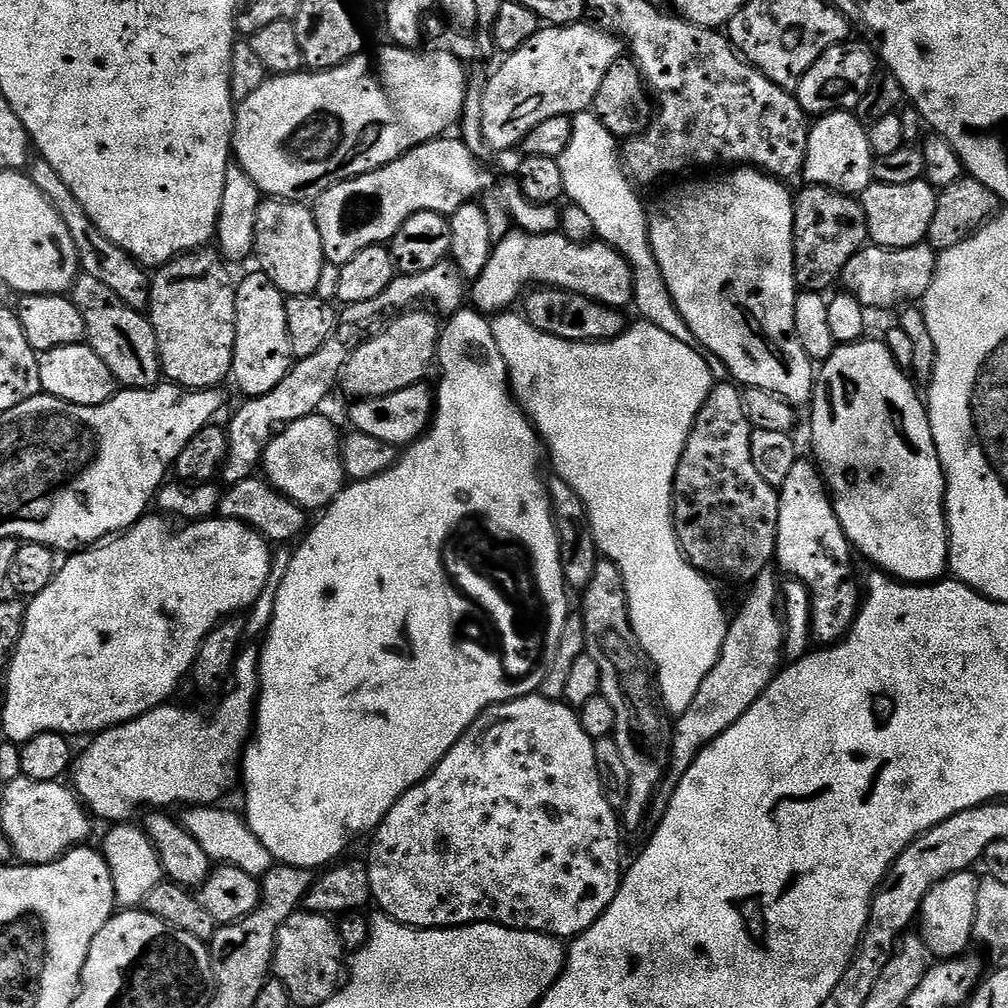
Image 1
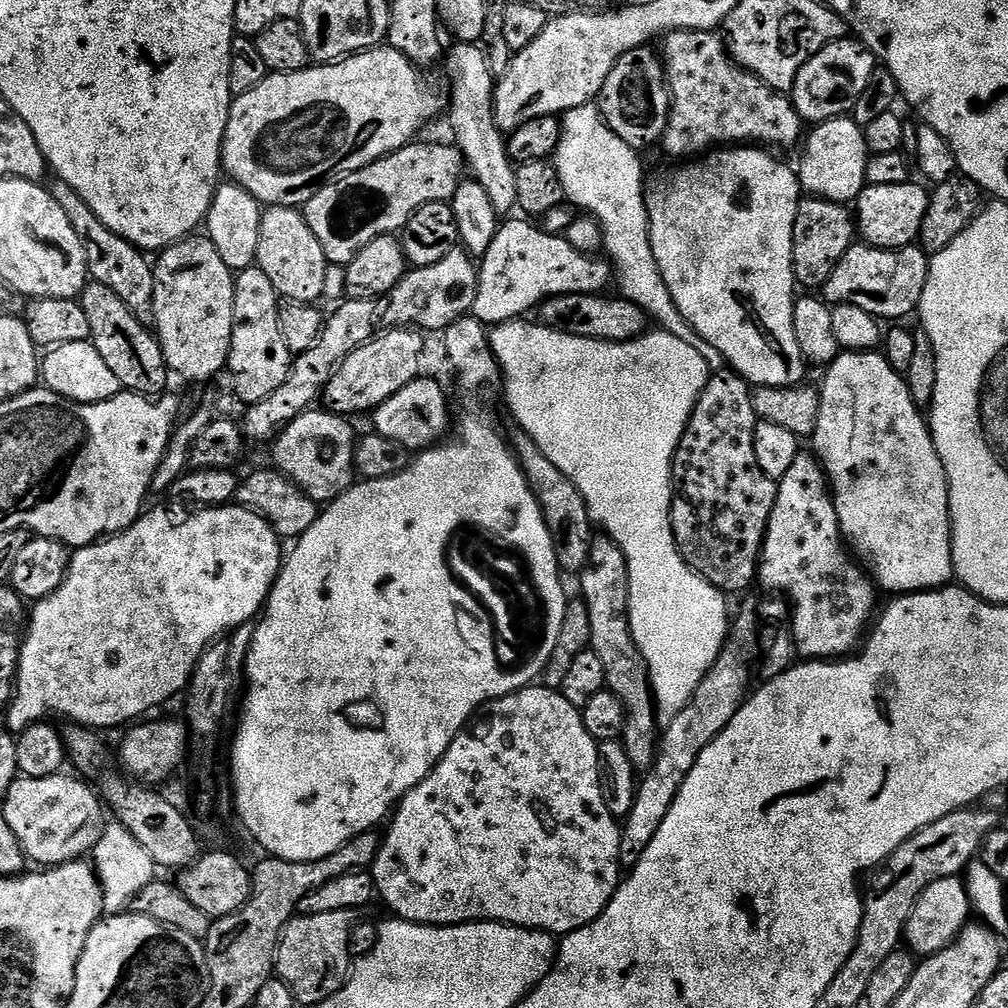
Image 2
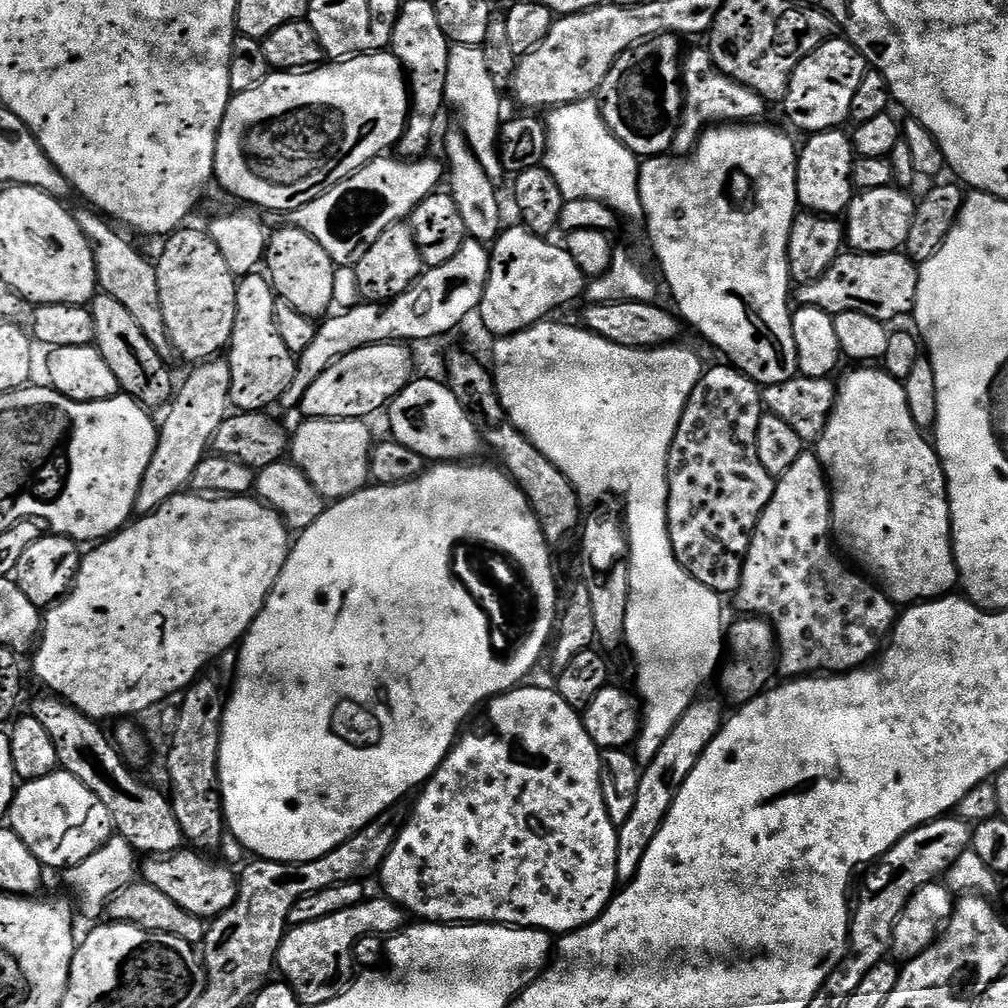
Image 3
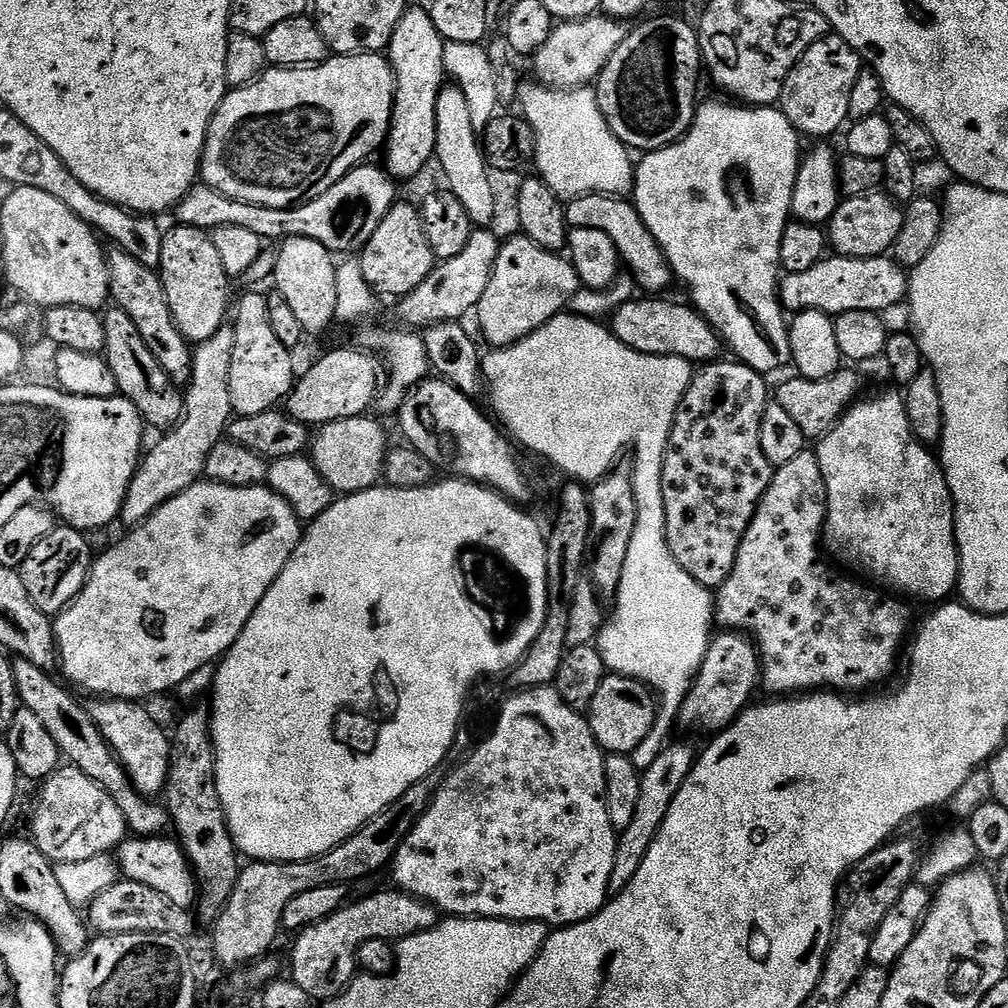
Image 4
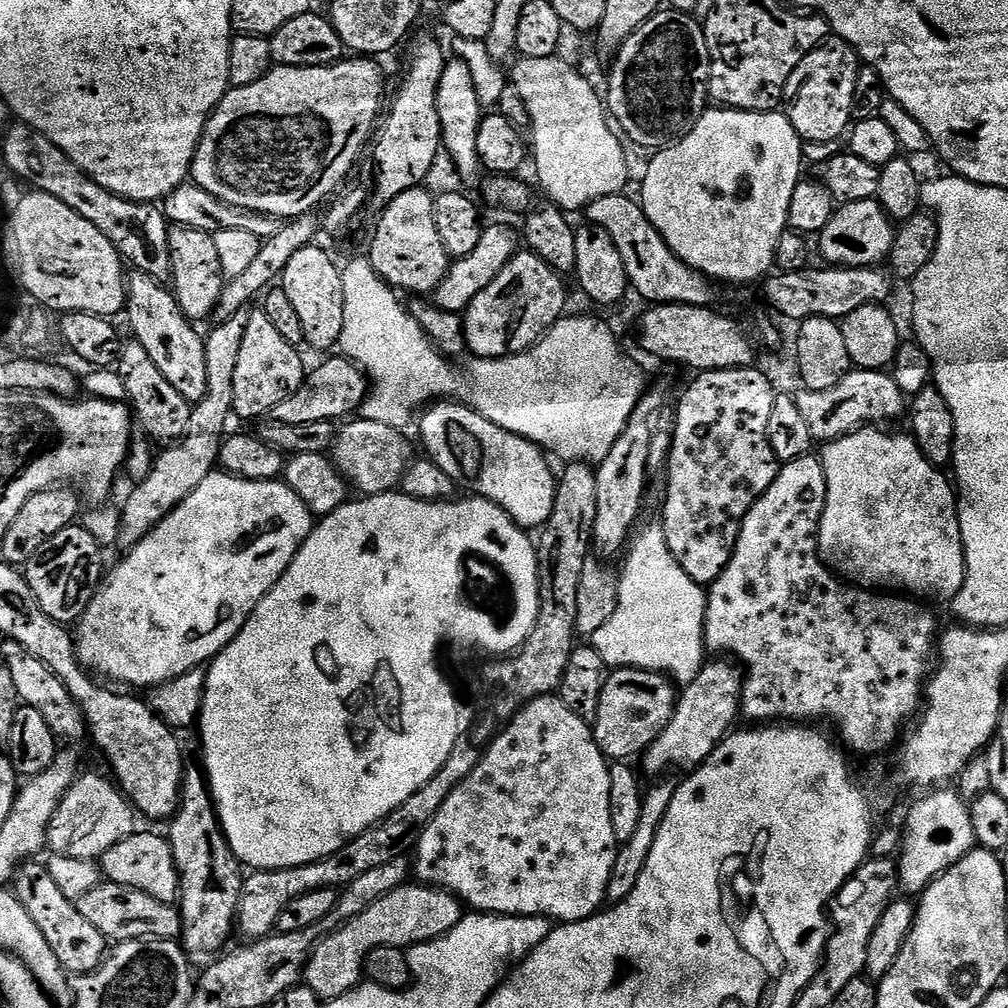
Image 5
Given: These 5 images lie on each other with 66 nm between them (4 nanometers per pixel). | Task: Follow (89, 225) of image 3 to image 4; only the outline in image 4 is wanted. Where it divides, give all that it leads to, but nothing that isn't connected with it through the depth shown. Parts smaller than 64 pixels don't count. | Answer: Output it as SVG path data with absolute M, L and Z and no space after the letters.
M113 247L111 251L106 256L112 282L111 299L123 312L130 314L134 326L138 326L138 334L146 342L146 346L150 346L150 354L158 358L162 370L166 370L166 374L172 377L177 385L187 385L192 378L194 348L176 328L159 271L142 266L138 258L130 258L130 254L126 254L120 248Z

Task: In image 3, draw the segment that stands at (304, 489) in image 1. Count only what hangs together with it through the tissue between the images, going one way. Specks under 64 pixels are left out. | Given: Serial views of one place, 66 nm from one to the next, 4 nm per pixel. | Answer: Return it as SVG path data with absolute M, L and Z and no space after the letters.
M305 419L303 423L291 435L290 459L310 478L314 487L324 495L325 501L344 500L369 487L374 439L368 420Z

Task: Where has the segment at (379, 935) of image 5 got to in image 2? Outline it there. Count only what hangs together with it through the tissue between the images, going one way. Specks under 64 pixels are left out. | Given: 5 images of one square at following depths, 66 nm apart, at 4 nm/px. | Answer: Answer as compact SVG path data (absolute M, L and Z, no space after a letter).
M334 910L334 914L310 914L309 916L297 914L288 921L287 926L280 934L280 944L276 948L274 972L282 982L286 982L286 986L290 986L297 1005L312 1004L312 1006L319 1006L334 994L338 994L338 990L342 990L348 983L349 973L346 971L350 964L348 947L350 946L352 926L357 923L357 920L356 912Z

